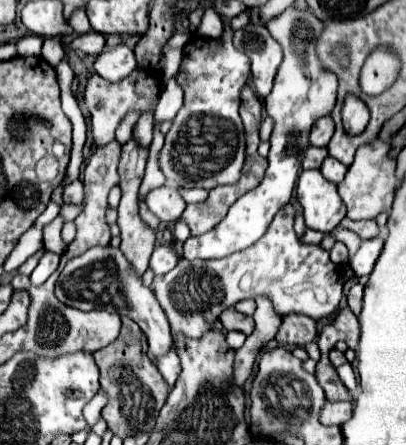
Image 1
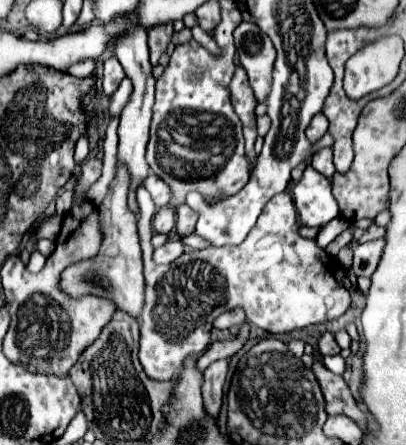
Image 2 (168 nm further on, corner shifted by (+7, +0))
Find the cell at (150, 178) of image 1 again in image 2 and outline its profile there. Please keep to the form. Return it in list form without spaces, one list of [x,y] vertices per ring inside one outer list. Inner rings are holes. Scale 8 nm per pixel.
[[[138,187],[138,231],[140,245],[144,251],[144,277],[146,277],[146,305],[142,311],[140,325],[140,363],[150,379],[170,381],[180,369],[182,361],[190,355],[200,355],[210,345],[212,321],[236,307],[246,311],[246,317],[252,325],[262,327],[268,333],[288,333],[294,329],[302,329],[314,323],[326,323],[340,317],[350,307],[350,293],[342,287],[344,271],[334,257],[328,257],[324,249],[318,247],[314,239],[304,239],[298,233],[296,207],[292,197],[286,193],[276,195],[268,201],[258,223],[248,233],[248,237],[236,247],[206,247],[200,251],[188,251],[180,255],[180,259],[170,265],[156,265],[152,261],[152,217],[156,213],[156,205],[148,195],[146,187]]]

